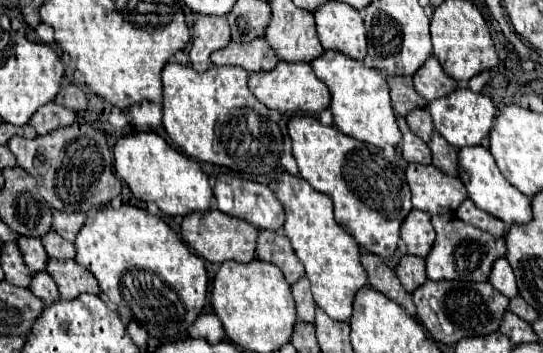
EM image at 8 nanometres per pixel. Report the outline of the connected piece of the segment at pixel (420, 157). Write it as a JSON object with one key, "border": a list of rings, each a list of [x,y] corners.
{"border":[[[397,117],[397,125],[399,125],[401,133],[403,133],[401,151],[403,151],[405,161],[429,165],[429,163],[431,163],[431,151],[429,151],[427,143],[425,143],[421,137],[417,137],[417,135],[409,129],[409,125],[407,125],[407,121],[405,121],[403,117]]]}

